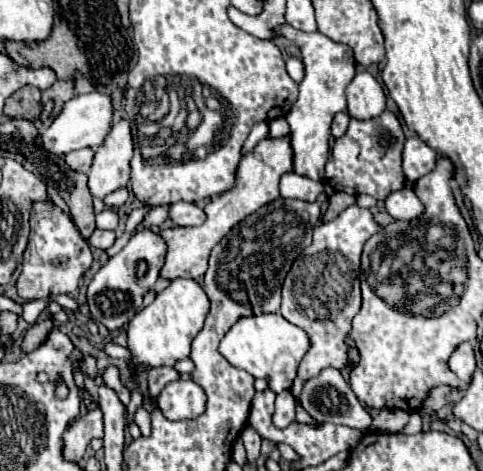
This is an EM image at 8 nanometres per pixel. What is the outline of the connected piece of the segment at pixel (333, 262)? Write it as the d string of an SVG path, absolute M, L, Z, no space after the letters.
M350 206L346 208L338 218L334 218L332 222L322 222L314 228L314 240L312 244L294 260L284 284L282 284L282 316L296 324L298 328L302 328L308 338L310 338L310 350L306 352L306 356L302 358L300 366L298 366L298 376L294 378L292 384L292 396L296 398L296 420L300 424L316 424L318 422L302 408L300 404L300 394L302 394L302 386L308 378L318 376L324 368L336 368L336 370L344 370L348 364L348 346L344 342L344 338L350 332L350 320L358 314L360 310L360 302L362 302L362 294L360 294L360 254L362 254L362 246L364 242L376 234L380 230L380 226L374 222L372 214L368 208L360 208L360 206Z

